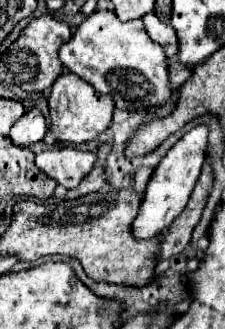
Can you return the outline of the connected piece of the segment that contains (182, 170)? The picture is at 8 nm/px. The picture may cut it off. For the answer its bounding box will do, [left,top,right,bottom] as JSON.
[134,125,208,239]

